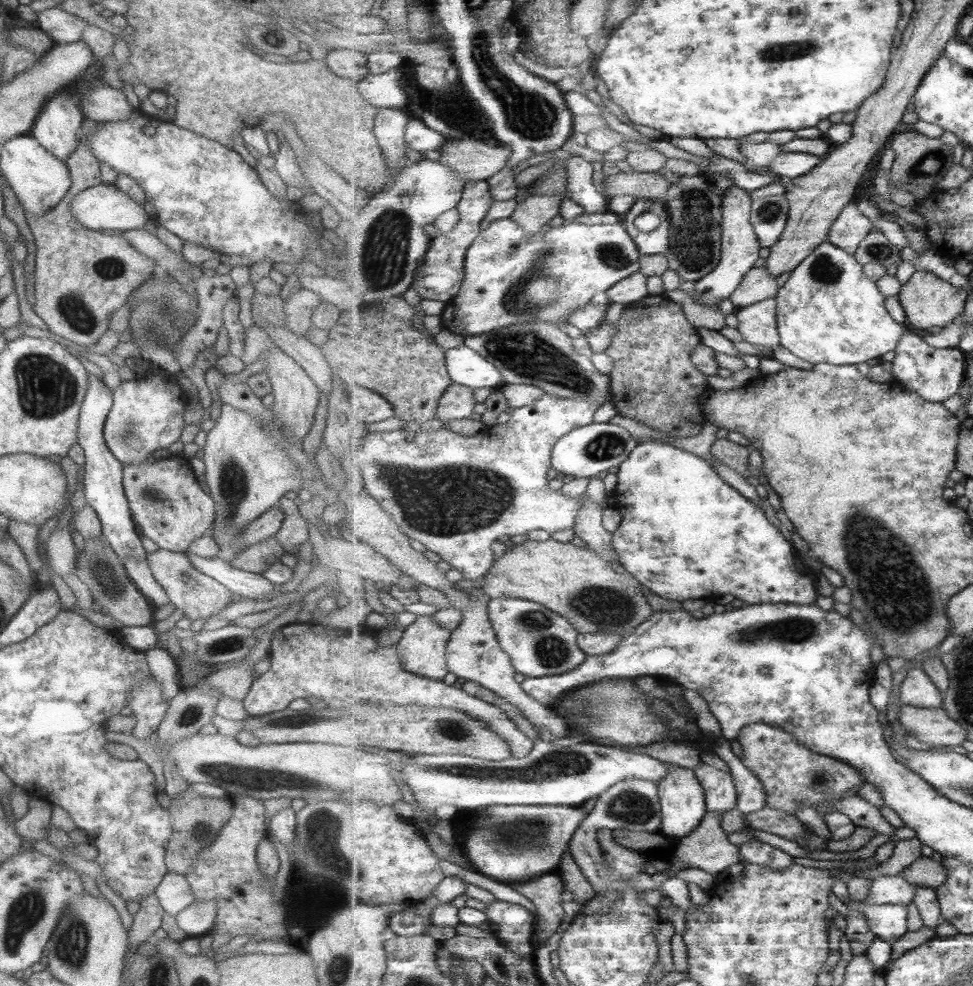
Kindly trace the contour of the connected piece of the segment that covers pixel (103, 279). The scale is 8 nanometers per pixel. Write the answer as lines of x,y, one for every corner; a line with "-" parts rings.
78,144
75,151
64,160
67,165
70,185
63,198
47,214
33,218
24,214
36,248
34,270
33,311
47,325
47,330
66,338
79,346
91,346
108,329
110,317
126,302
127,295
138,287
151,273
158,271
154,260
137,252
116,232
92,231
81,227
71,218
69,202
77,192
101,183
98,160
85,144

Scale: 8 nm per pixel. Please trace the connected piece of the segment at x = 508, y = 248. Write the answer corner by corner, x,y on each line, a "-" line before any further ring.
502,218
493,221
486,230
484,230
469,247
467,256
466,275
459,294
455,296
449,303
449,306
443,311
441,316
441,326
448,329
450,332
459,334
462,337
479,336
481,334
489,334
502,328
513,326
514,324
527,324
534,320
542,320
549,324
554,324
561,329
564,329
570,323
570,314
578,311
578,308
587,306
599,292
607,292
613,288
617,283
629,278
632,274
641,270
640,263
640,248
636,240
629,234
628,229
623,222
616,224
597,224
589,226
589,224
579,224
579,222
564,222
560,226
553,226
547,232
537,231
533,236
527,235
527,232
511,218

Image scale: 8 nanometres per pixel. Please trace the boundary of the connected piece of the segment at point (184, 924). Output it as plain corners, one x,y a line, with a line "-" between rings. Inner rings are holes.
207,899
204,901
194,900
176,914
176,925
189,936
203,935
214,925
217,907
217,903

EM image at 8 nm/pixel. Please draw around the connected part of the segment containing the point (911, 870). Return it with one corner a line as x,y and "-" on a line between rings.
927,856
918,858
911,866
900,872
900,875
914,887
938,889
948,879
948,869
944,867
942,861
937,862

